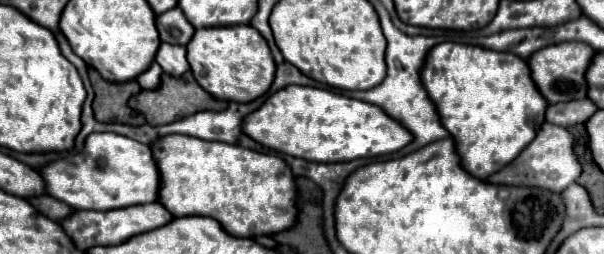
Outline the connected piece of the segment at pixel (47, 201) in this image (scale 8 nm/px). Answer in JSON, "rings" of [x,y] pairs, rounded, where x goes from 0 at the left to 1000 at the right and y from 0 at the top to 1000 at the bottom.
{"rings":[[[65,772],[65,780],[48,780],[48,795],[65,827],[65,835],[71,835],[75,850],[81,850],[84,866],[91,866],[91,874],[98,874],[98,866],[104,866],[104,850],[118,850],[118,835],[124,835],[124,827],[118,827],[118,811],[111,811],[111,803],[104,803],[101,787],[94,787],[94,780],[84,780],[84,772]]]}

